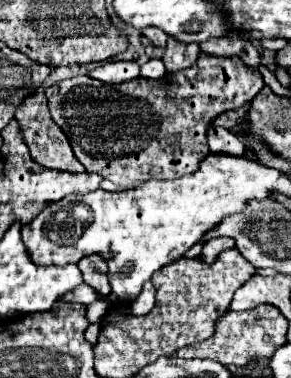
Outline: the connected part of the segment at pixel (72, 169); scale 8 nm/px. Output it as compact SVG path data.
M36 91L34 95L30 95L18 109L16 109L16 121L20 125L20 133L24 137L24 143L30 149L30 155L36 163L40 163L42 167L48 169L60 169L60 171L68 171L68 173L84 173L84 165L76 159L66 135L60 131L60 127L52 121L50 113L48 113L48 99L44 95L44 91Z

